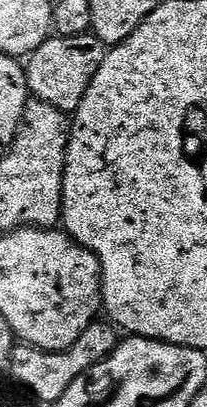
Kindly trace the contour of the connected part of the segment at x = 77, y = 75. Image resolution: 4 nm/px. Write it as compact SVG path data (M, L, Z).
M84 33L78 37L50 36L34 53L29 54L25 65L25 78L29 80L30 94L38 101L51 103L59 111L70 115L77 112L79 103L83 103L83 95L87 95L87 87L91 87L91 79L95 79L95 71L103 63L107 46L95 36Z

